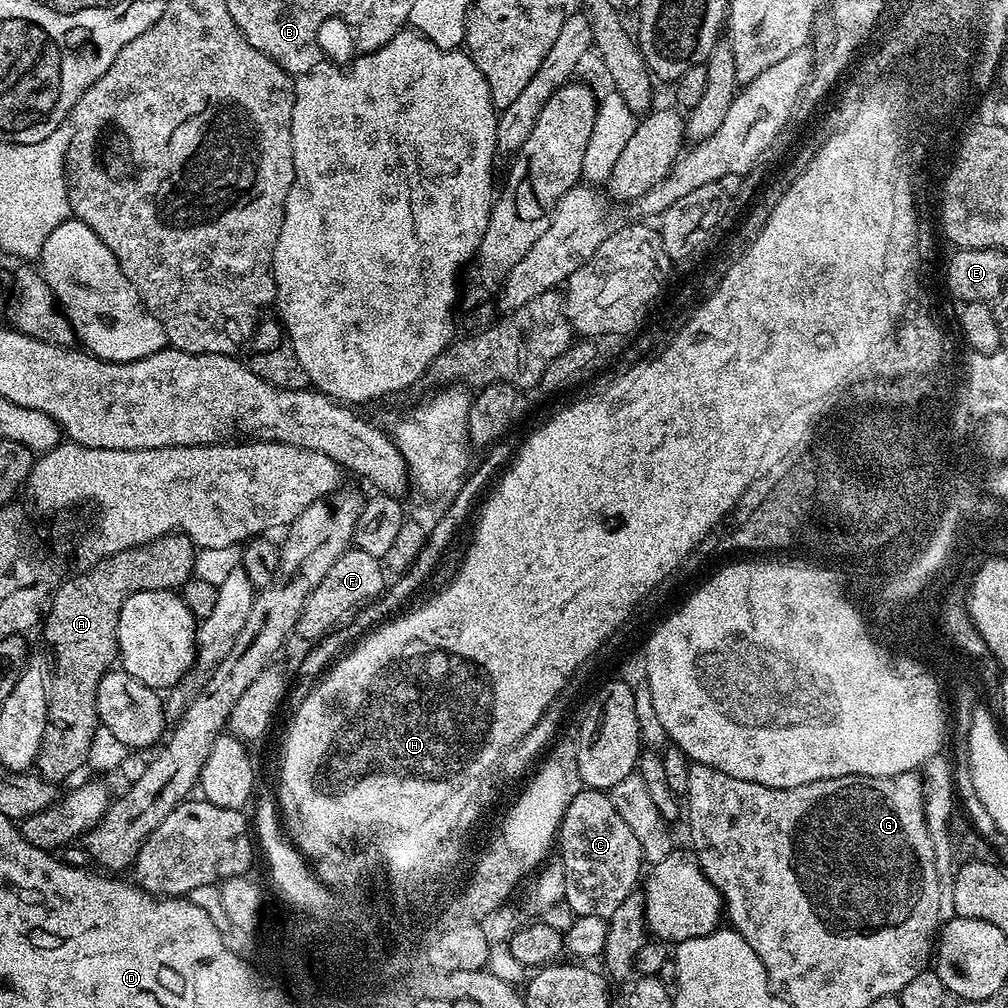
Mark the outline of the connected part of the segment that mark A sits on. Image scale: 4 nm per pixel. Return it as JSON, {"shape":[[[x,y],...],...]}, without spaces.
{"shape":[[[173,534],[170,536],[160,536],[156,540],[149,540],[146,544],[139,544],[133,548],[127,548],[106,557],[105,560],[100,560],[97,564],[91,565],[81,576],[72,576],[64,585],[61,583],[59,587],[51,593],[50,603],[46,608],[46,615],[42,620],[42,629],[44,628],[44,640],[52,647],[52,660],[56,665],[50,668],[50,683],[48,685],[48,725],[42,734],[42,742],[40,749],[36,755],[35,771],[39,773],[44,780],[53,782],[63,782],[67,776],[72,776],[80,767],[88,764],[88,755],[91,752],[91,744],[95,740],[96,729],[101,727],[100,719],[98,718],[98,710],[96,709],[96,695],[98,694],[98,682],[102,682],[102,678],[110,669],[117,663],[118,649],[116,646],[116,631],[118,630],[118,614],[122,610],[122,602],[126,602],[126,598],[130,598],[130,594],[138,594],[142,590],[154,590],[155,588],[167,588],[169,590],[179,589],[180,585],[185,584],[187,580],[193,579],[193,568],[195,566],[195,558],[197,547],[192,543],[189,536],[183,534]]]}

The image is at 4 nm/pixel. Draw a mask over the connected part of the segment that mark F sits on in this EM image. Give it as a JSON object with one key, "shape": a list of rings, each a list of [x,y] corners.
{"shape":[[[349,547],[348,551],[340,555],[338,562],[330,566],[330,574],[326,574],[326,578],[318,582],[310,598],[306,598],[296,623],[295,635],[310,640],[309,642],[317,642],[335,633],[339,624],[347,625],[355,618],[360,608],[366,607],[384,592],[384,576],[386,577],[385,569],[377,557],[366,554],[366,550],[361,548]]]}

